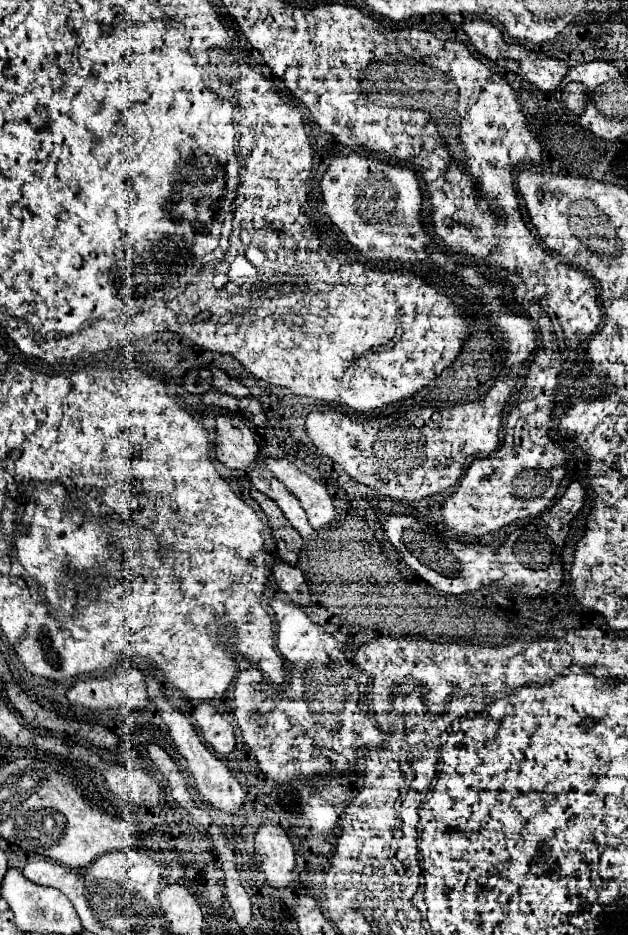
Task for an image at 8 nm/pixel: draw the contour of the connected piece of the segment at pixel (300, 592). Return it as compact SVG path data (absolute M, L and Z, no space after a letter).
M278 562L272 566L272 574L276 578L276 584L288 594L292 602L302 604L302 606L310 602L310 590L298 566L292 566L288 562Z

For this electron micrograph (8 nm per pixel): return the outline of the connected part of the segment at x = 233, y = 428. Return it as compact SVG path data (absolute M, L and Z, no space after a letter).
M234 416L216 418L216 458L228 468L246 468L258 458L254 432Z

